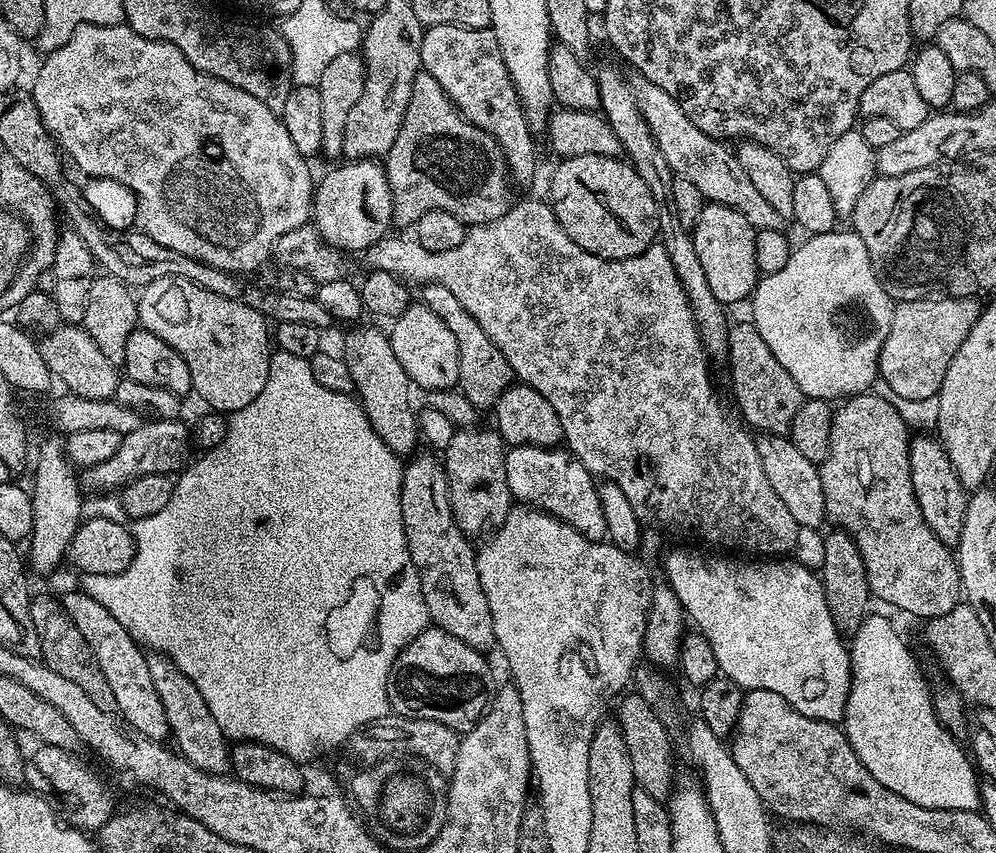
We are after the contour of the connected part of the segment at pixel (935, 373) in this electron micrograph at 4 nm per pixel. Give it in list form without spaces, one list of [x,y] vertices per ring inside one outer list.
[[[940,294],[936,300],[901,300],[893,307],[890,334],[880,351],[878,376],[888,383],[890,390],[902,398],[930,398],[939,396],[942,378],[958,354],[958,346],[966,342],[966,334],[980,317],[979,299],[970,296]]]

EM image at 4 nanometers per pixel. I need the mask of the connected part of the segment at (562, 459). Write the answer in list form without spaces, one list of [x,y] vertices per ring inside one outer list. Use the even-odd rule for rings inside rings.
[[[518,444],[509,447],[504,453],[504,465],[506,466],[506,482],[512,491],[512,499],[523,502],[525,505],[539,508],[541,512],[549,512],[554,518],[566,522],[578,534],[582,534],[588,540],[603,541],[607,537],[606,514],[602,514],[602,502],[598,498],[596,489],[597,481],[592,473],[582,466],[582,462],[563,447],[539,448],[529,444]]]

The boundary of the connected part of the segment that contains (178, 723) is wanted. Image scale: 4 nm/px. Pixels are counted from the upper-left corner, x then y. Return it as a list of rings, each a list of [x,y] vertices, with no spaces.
[[[158,652],[147,653],[150,666],[150,678],[154,678],[154,690],[158,690],[158,698],[162,698],[162,710],[166,710],[166,722],[171,739],[176,739],[175,747],[180,755],[185,756],[198,770],[209,772],[215,776],[225,775],[230,768],[230,741],[218,726],[214,714],[210,714],[210,706],[206,706],[206,698],[198,694],[198,686],[186,678],[166,657]]]

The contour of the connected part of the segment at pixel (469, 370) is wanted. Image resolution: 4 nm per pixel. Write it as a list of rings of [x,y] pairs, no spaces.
[[[426,284],[419,292],[419,303],[434,310],[434,314],[438,314],[438,318],[442,318],[442,322],[446,322],[446,327],[454,334],[454,342],[458,342],[459,391],[464,392],[466,398],[470,398],[470,402],[474,402],[476,408],[495,409],[500,395],[514,382],[510,362],[506,362],[506,358],[494,346],[494,342],[490,342],[486,330],[482,330],[478,322],[474,322],[470,310],[466,310],[466,306],[462,306],[462,302],[454,298],[453,292],[446,290],[446,286]]]

